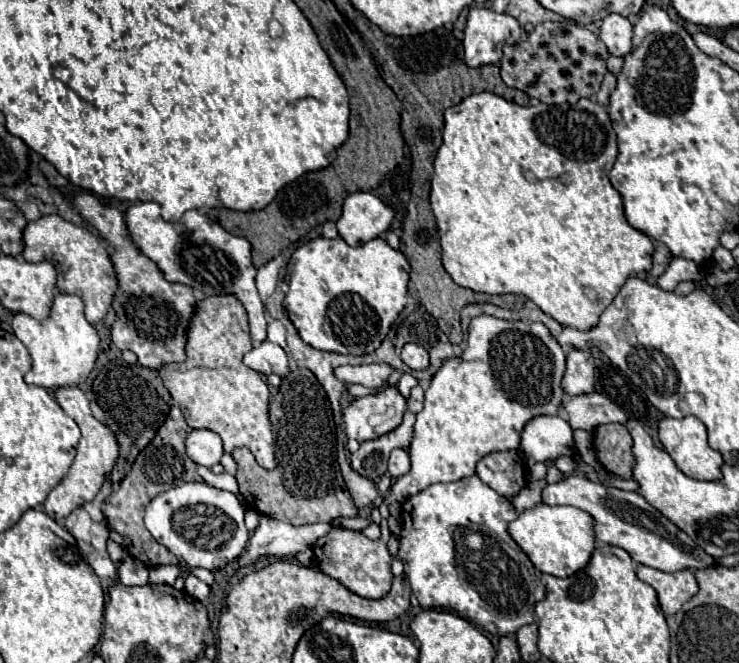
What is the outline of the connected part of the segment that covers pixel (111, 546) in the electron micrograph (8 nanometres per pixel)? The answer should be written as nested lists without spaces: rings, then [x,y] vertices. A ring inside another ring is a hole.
[[[113,540],[107,541],[107,551],[114,563],[123,561],[128,555],[127,551]]]

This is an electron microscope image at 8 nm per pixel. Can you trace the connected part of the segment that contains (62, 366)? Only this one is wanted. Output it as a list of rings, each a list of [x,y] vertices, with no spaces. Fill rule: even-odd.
[[[57,293],[49,319],[33,319],[25,313],[17,313],[11,321],[17,339],[27,347],[33,357],[33,367],[25,375],[25,381],[45,389],[59,389],[67,385],[79,385],[93,371],[99,353],[99,335],[83,315],[83,301],[77,295]]]

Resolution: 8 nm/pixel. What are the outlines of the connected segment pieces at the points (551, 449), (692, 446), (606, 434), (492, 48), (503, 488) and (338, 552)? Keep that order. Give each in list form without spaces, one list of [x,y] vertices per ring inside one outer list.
[[[539,415],[523,427],[521,451],[531,461],[555,461],[561,455],[573,455],[573,429],[559,415]]]
[[[689,415],[683,419],[671,419],[671,417],[663,417],[659,423],[659,439],[665,447],[665,451],[671,455],[671,459],[677,463],[677,467],[693,479],[699,481],[719,481],[721,475],[721,467],[723,467],[723,457],[719,451],[711,449],[707,443],[707,431],[703,427],[703,423]]]
[[[605,423],[593,429],[593,447],[603,469],[619,479],[629,479],[635,455],[631,451],[631,435],[621,423]]]
[[[471,7],[463,39],[465,63],[469,67],[499,63],[503,47],[517,45],[519,41],[521,27],[515,17],[485,7]]]
[[[499,451],[483,457],[477,463],[479,479],[495,493],[511,499],[527,485],[525,461],[519,451]]]
[[[335,529],[321,537],[313,545],[313,553],[319,561],[319,569],[329,577],[343,583],[353,593],[367,599],[381,599],[391,589],[391,555],[387,551],[387,543],[383,539],[371,541],[365,535],[349,529]]]

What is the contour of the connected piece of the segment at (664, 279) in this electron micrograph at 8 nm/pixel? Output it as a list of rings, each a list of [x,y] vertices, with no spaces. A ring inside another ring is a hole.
[[[673,259],[669,269],[665,271],[665,275],[661,275],[657,279],[657,285],[661,289],[665,289],[665,291],[673,291],[677,287],[677,283],[681,283],[681,281],[697,283],[699,279],[701,279],[701,271],[693,261],[689,261],[689,259]]]

